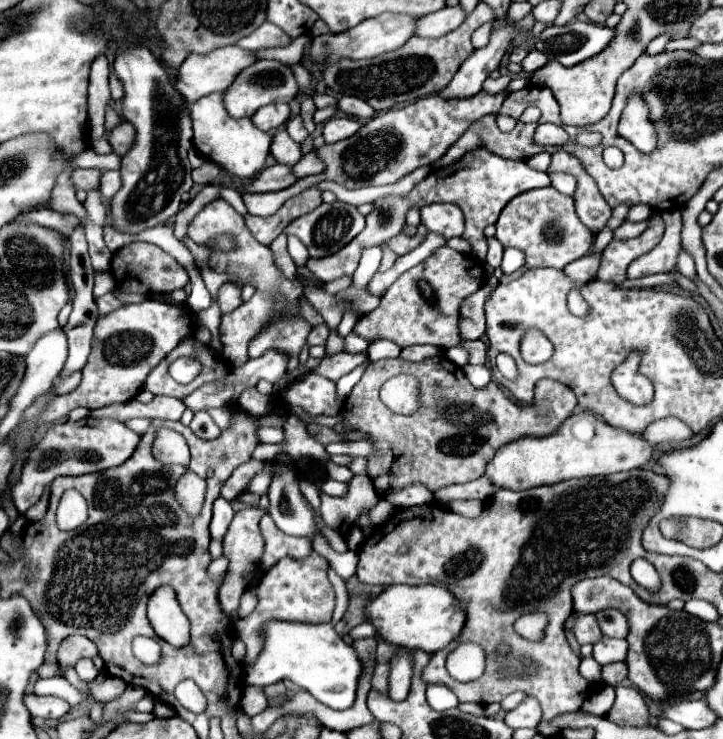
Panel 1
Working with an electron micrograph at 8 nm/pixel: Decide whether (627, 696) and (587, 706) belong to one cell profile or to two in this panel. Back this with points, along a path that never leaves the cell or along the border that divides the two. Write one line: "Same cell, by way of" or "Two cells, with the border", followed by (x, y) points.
Two cells, with the border (605, 716), (606, 713), (608, 713), (608, 711), (612, 709), (612, 705), (614, 705), (614, 701), (616, 700), (615, 686)

